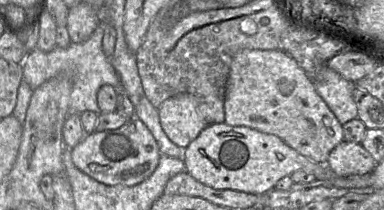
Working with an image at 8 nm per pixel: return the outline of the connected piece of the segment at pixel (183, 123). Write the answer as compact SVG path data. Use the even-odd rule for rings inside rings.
M191 94L166 99L158 108L161 126L168 138L185 149L208 126L198 112L198 101Z

